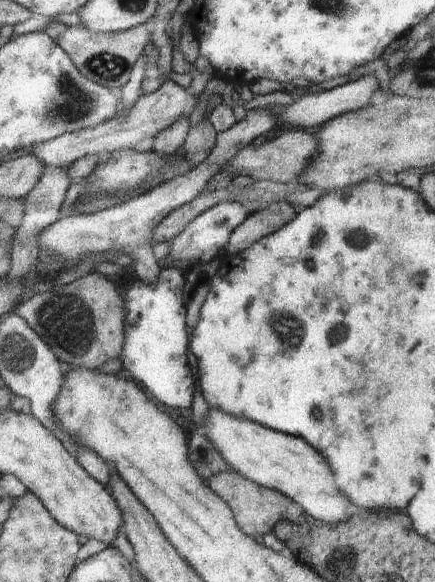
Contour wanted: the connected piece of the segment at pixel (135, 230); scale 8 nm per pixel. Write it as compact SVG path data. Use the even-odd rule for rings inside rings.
M258 107L247 111L246 116L236 124L226 130L226 132L217 133L214 148L210 156L196 168L189 170L183 175L174 176L170 180L161 181L154 188L142 194L138 198L128 199L123 203L100 210L94 214L77 214L61 217L56 222L48 225L48 228L40 230L36 240L42 250L50 252L51 256L58 256L57 260L72 260L87 254L104 253L108 250L114 252L124 252L132 258L132 266L136 270L139 279L148 284L156 284L158 276L162 272L162 265L156 260L150 238L154 234L154 228L168 213L174 212L180 206L190 202L193 198L200 196L208 181L222 171L232 158L244 150L252 140L258 136L266 136L268 132L278 126L276 114L270 114L268 108ZM63 258L63 259L62 259Z

